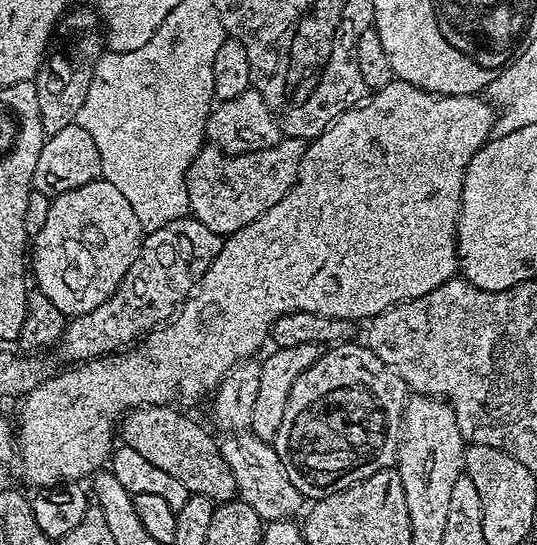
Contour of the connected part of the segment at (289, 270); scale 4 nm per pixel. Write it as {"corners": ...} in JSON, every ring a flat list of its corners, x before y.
{"corners":[[394,79,386,87,375,90,363,103,354,109,348,109,336,118,326,131,322,131,307,142,304,158,296,172,296,182,290,187,287,195,278,199,278,203,274,203,270,211,258,215,254,223,246,223,246,227,224,237,214,263,210,263,206,275,196,286,192,296,180,306,171,320,143,338,144,349,132,347,115,355,65,368,68,369,65,373,57,372,52,375,57,377,49,376,34,391,27,393,22,401,24,406,20,409,20,429,18,425,18,461,21,466,24,464,25,479,30,484,36,485,32,487,56,487,61,483,76,483,84,479,80,477,91,478,97,471,103,470,106,462,111,458,114,448,112,437,114,441,118,433,118,422,123,414,132,409,139,409,142,405,167,405,175,402,174,399,179,393,184,401,192,401,203,393,211,394,226,375,226,371,230,371,230,367,234,367,237,361,246,361,257,356,256,352,263,347,264,341,266,345,269,340,272,325,282,315,310,311,314,315,330,315,360,323,365,319,376,317,392,305,418,299,434,291,434,287,442,287,442,283,451,281,458,273,456,224,462,203,462,183,466,175,466,167,485,141,489,140,496,119,497,110,483,96,441,97,399,79]]}

